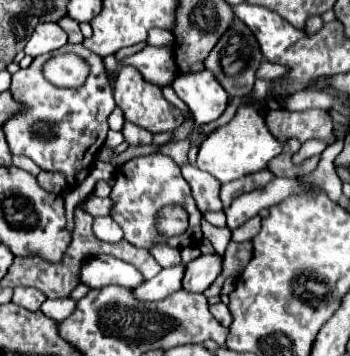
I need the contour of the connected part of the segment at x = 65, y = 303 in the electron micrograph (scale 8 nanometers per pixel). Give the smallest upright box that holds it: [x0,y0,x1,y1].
[41,298,77,322]

